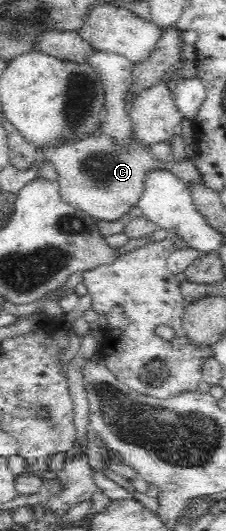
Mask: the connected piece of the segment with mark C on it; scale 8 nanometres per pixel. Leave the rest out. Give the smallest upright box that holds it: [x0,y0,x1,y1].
[41,134,166,222]

